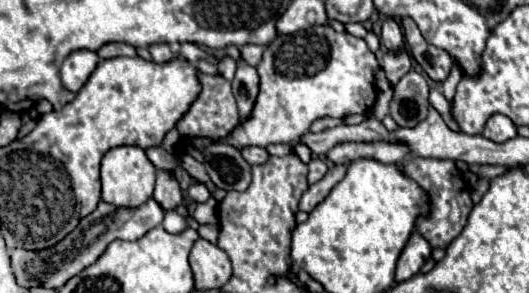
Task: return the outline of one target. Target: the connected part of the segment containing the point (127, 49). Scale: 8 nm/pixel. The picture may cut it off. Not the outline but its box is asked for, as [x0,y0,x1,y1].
[97,44,135,58]

